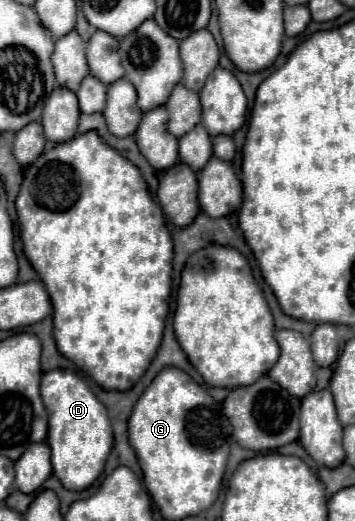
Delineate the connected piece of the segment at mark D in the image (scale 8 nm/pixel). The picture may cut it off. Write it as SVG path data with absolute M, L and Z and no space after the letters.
M56 368L44 372L40 384L42 400L48 410L48 446L52 450L52 468L68 490L88 488L104 470L112 450L112 426L106 406L74 372Z

